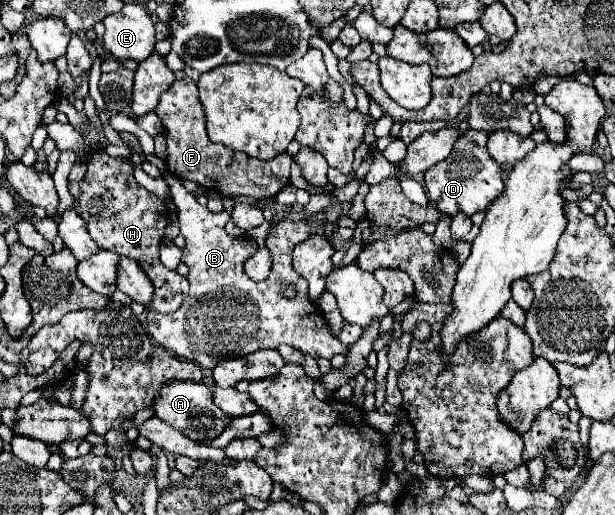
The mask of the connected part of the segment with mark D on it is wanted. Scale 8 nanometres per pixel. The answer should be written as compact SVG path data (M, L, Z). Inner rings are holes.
M468 130L464 136L454 144L452 154L444 160L438 162L434 168L426 172L426 190L430 202L444 214L454 216L458 212L464 212L466 216L472 216L480 210L486 210L490 200L494 196L502 194L504 182L502 182L502 170L498 164L494 164L494 158L486 150L486 134Z

